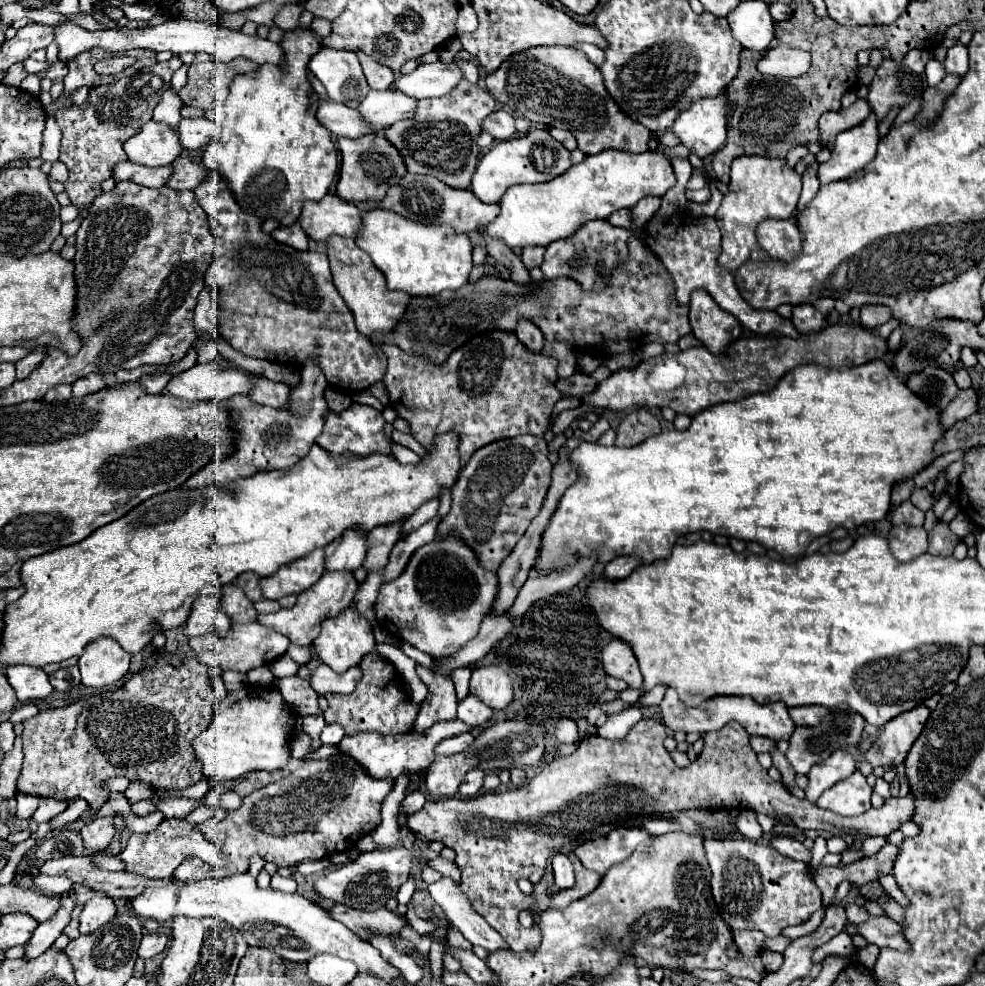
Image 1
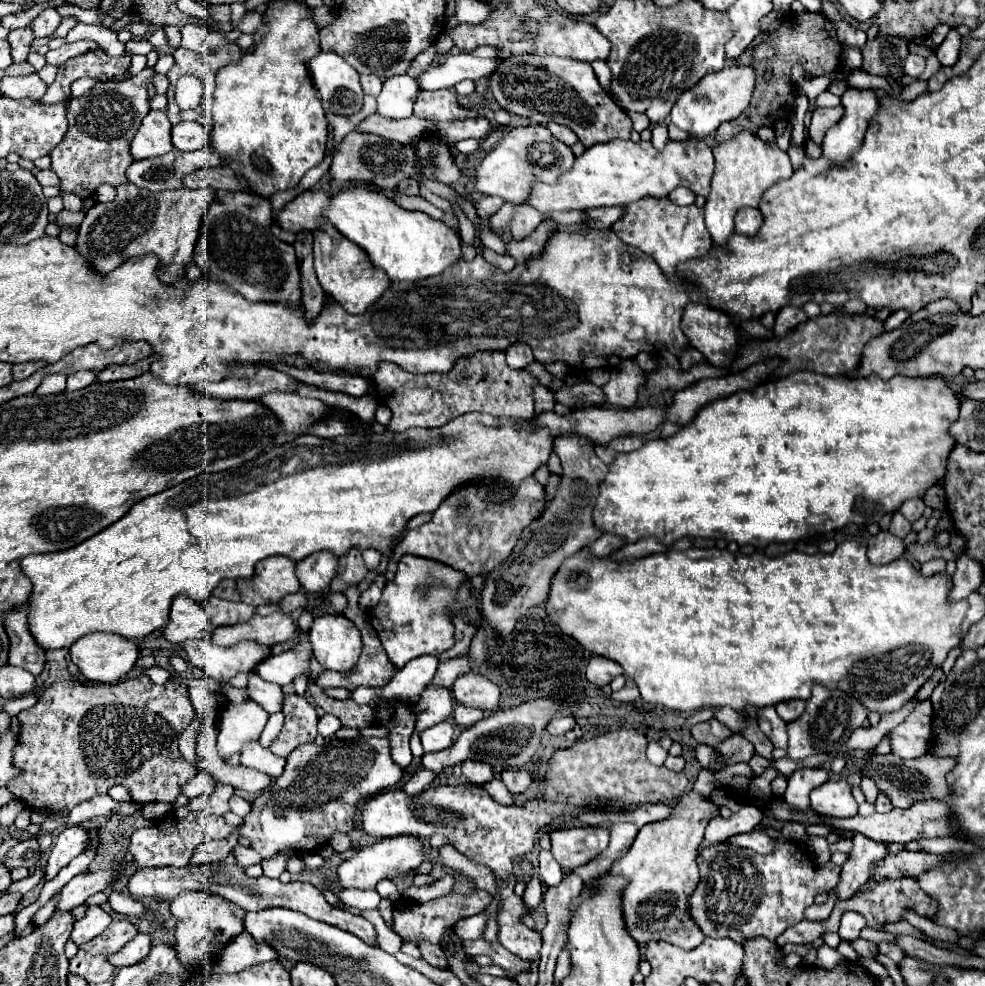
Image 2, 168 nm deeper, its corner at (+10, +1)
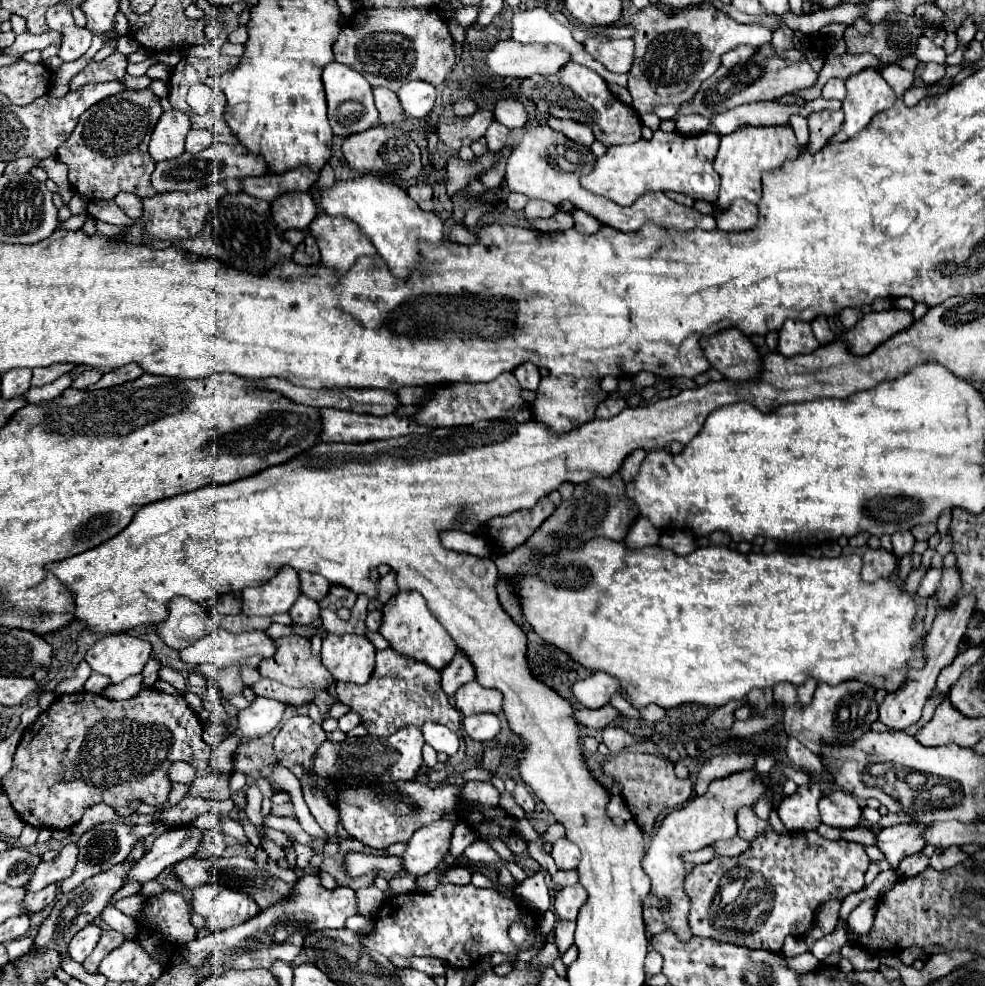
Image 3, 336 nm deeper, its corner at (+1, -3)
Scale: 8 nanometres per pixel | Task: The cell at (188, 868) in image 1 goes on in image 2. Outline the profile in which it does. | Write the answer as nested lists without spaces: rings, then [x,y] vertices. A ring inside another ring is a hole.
[[[382,738],[360,740],[326,740],[324,746],[304,744],[288,756],[284,774],[274,780],[274,786],[266,788],[252,802],[250,814],[244,816],[244,824],[236,828],[224,840],[202,842],[190,866],[222,864],[234,850],[240,838],[250,840],[250,846],[262,856],[272,858],[278,852],[316,852],[330,844],[334,832],[350,832],[356,828],[360,814],[360,802],[364,804],[372,796],[378,796],[386,788],[392,788],[402,778],[402,770],[390,758],[390,744]]]

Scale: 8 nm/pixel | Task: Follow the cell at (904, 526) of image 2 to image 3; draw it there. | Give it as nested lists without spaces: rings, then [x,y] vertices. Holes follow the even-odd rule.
[[[895,532],[891,536],[891,540],[893,540],[893,554],[897,558],[903,558],[905,554],[909,554],[913,550],[913,544],[915,544],[911,532]]]

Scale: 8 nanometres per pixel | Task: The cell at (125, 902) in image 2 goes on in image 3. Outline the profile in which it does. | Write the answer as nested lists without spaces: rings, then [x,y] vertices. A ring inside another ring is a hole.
[[[163,892],[151,896],[145,914],[151,926],[173,944],[185,944],[197,936],[197,930],[191,926],[191,904],[185,902],[181,892]]]

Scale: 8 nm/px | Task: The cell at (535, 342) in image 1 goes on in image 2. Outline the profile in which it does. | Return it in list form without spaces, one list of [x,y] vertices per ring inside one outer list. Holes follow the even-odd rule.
[[[514,342],[506,348],[506,360],[510,368],[526,368],[534,360],[534,354],[526,342]]]

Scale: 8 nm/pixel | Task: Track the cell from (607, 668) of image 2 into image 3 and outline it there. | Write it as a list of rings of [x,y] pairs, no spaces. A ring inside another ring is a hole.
[[[605,672],[591,674],[585,680],[579,680],[579,682],[573,684],[575,698],[585,708],[591,708],[591,710],[605,706],[615,692],[619,692],[617,680],[613,680],[613,676],[609,676]]]

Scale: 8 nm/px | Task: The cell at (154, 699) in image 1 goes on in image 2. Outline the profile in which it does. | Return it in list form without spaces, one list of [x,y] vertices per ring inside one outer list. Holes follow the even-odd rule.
[[[138,676],[138,678],[128,678],[124,682],[118,682],[118,684],[94,684],[94,686],[80,684],[80,682],[74,682],[74,680],[56,680],[38,698],[38,702],[30,710],[22,710],[18,714],[18,720],[20,720],[20,736],[18,736],[18,744],[14,748],[14,764],[24,770],[24,776],[20,776],[16,780],[10,780],[8,782],[8,790],[16,798],[26,800],[30,804],[30,808],[40,810],[40,812],[46,812],[46,814],[48,812],[62,810],[62,808],[72,810],[76,804],[80,804],[84,800],[90,800],[96,794],[106,794],[114,784],[122,784],[124,788],[128,788],[132,800],[138,802],[138,804],[148,804],[148,802],[174,802],[176,796],[180,794],[180,786],[186,784],[196,774],[196,768],[190,762],[186,762],[184,756],[178,750],[178,738],[190,726],[192,716],[194,716],[194,708],[192,708],[192,700],[190,700],[190,694],[188,694],[188,686],[186,684],[180,684],[180,682],[174,682],[172,678],[168,682],[164,682],[164,684],[154,684],[148,676]]]

